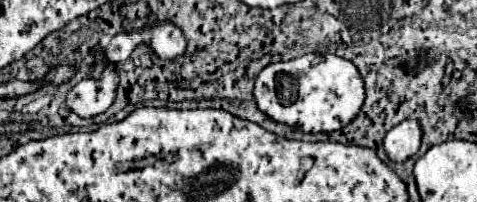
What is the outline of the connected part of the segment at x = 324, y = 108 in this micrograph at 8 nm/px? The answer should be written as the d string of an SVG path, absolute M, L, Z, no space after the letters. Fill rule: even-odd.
M305 54L295 60L269 64L261 70L253 90L257 108L279 124L301 132L335 132L347 126L365 100L357 68L335 54Z

